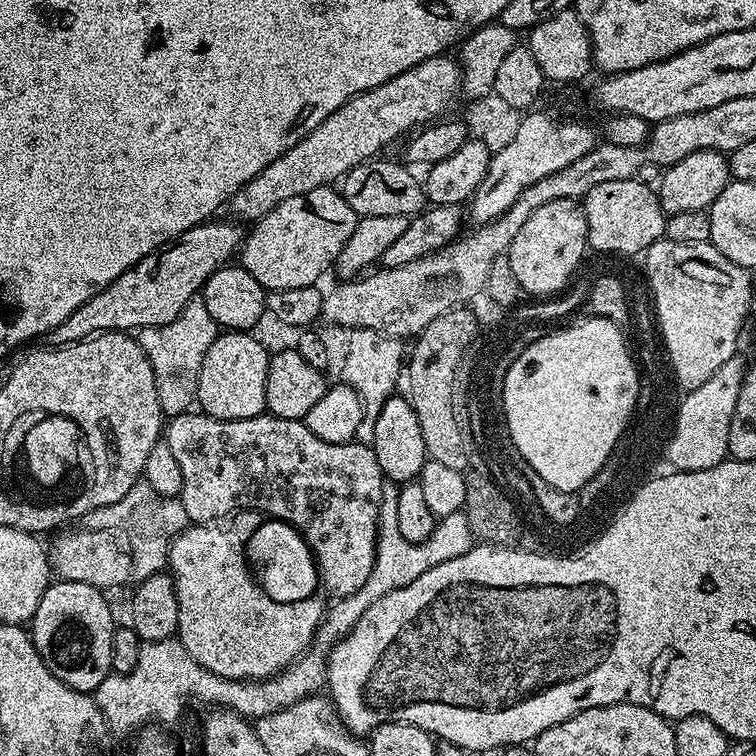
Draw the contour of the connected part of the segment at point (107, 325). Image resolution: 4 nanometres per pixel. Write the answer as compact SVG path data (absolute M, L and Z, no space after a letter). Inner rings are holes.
M205 222L186 230L173 243L165 244L156 252L146 254L146 258L139 260L130 270L118 274L110 286L98 290L90 302L82 302L66 322L62 322L58 327L47 333L46 340L49 345L59 346L62 344L77 344L79 340L85 340L91 336L96 336L100 332L126 332L133 330L149 328L150 326L166 326L182 314L182 310L194 299L197 299L198 293L203 289L206 278L214 274L218 269L225 267L228 260L237 255L238 249L242 243L242 228L239 223L216 224L217 222Z

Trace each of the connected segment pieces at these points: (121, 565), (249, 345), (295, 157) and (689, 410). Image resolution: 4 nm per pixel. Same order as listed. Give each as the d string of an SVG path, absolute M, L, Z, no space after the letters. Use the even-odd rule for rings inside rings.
M87 526L76 527L57 531L51 537L50 568L55 575L57 572L60 580L73 580L101 590L109 590L108 588L120 588L128 579L133 579L132 554L113 533L101 532L99 528Z
M224 330L217 335L210 350L206 350L206 358L202 358L202 370L198 374L195 399L199 411L204 415L213 416L219 420L241 420L265 415L266 374L268 373L270 352L269 349L264 349L254 337L255 335L246 332Z
M445 54L426 58L422 62L418 62L418 66L410 66L410 70L398 74L398 78L390 78L390 82L382 82L382 86L374 86L374 90L366 90L362 94L350 98L342 106L338 106L338 110L334 110L334 114L330 114L330 118L326 118L326 122L318 122L318 126L314 126L314 130L310 130L310 134L306 134L306 138L302 138L297 144L290 146L290 150L286 150L286 154L274 158L274 162L270 162L270 166L266 166L266 170L262 170L262 174L250 178L250 182L246 182L246 186L242 186L232 195L230 209L232 208L233 214L237 216L233 217L240 222L261 220L266 214L270 214L270 210L274 210L274 206L278 206L278 202L286 202L286 198L294 198L298 194L306 194L310 190L335 185L344 179L347 172L354 170L354 166L379 157L383 153L380 151L387 144L394 143L399 136L405 137L421 126L427 126L447 117L451 113L448 111L451 110L456 95L459 97L462 92L460 87L462 69L459 63L453 57L451 60L450 57L451 55Z
M733 358L725 362L702 382L702 386L689 388L683 393L684 401L680 409L675 409L673 428L675 440L668 448L667 463L677 472L693 472L694 470L710 470L710 466L718 466L729 459L728 439L730 438L730 418L734 418L734 402L738 402L738 390L742 386L745 361Z

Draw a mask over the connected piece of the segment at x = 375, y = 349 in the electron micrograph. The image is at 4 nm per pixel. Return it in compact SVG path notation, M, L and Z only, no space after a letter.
M354 328L347 333L348 345L344 348L344 361L340 364L343 383L349 384L356 391L362 402L362 422L358 422L356 440L371 445L374 438L374 422L378 422L378 414L382 406L397 391L396 379L401 379L402 365L406 360L406 348L399 339L384 336L369 328Z

